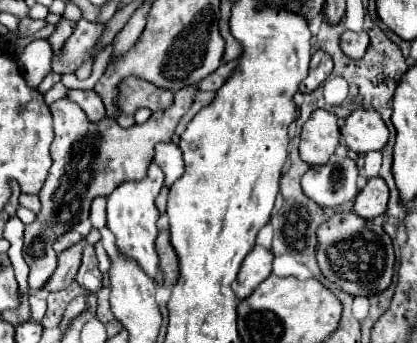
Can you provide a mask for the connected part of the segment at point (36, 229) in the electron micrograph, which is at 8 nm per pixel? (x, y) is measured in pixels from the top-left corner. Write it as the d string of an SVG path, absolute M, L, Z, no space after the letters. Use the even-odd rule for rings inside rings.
M185 87L175 93L173 105L165 111L157 111L143 125L133 125L123 129L115 119L103 119L99 123L89 123L83 109L71 99L63 97L51 105L55 137L51 143L51 171L39 193L41 211L37 221L25 227L25 247L23 257L29 265L29 285L31 291L39 291L51 279L57 263L53 241L59 233L71 229L83 215L89 215L93 197L99 193L111 193L119 183L127 179L143 179L147 165L153 159L153 147L159 141L171 141L179 119L189 111L197 87ZM41 247L41 249L37 249ZM45 247L45 253L43 253Z

